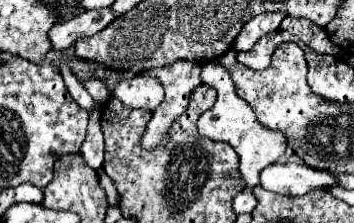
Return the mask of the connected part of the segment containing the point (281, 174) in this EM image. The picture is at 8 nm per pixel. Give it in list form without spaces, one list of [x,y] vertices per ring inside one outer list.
[[[272,163],[260,173],[260,185],[282,195],[304,195],[316,189],[332,189],[338,185],[332,173],[324,173],[300,163]]]

